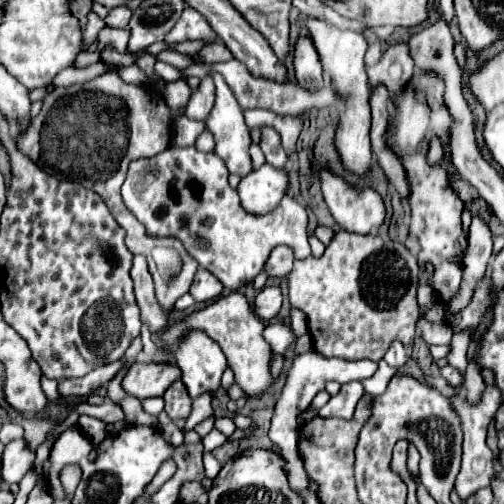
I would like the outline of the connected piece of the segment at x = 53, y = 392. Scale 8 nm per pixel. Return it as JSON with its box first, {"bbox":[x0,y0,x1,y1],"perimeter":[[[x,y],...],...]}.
{"bbox":[42,376,62,402],"perimeter":[[[42,376],[42,390],[46,392],[46,396],[52,400],[52,402],[58,402],[62,396],[58,394],[58,382],[52,380],[52,378],[46,378]]]}

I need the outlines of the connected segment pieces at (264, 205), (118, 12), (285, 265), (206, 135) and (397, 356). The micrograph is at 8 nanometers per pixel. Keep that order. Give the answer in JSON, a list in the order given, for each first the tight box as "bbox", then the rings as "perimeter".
[{"bbox":[236,164,288,214],"perimeter":[[[270,164],[252,170],[244,176],[236,188],[240,196],[240,206],[248,214],[268,214],[278,206],[282,194],[288,188],[288,174],[284,170],[274,170]]]},{"bbox":[104,6,132,28],"perimeter":[[[118,6],[118,8],[112,8],[110,14],[104,18],[104,22],[112,28],[128,28],[128,22],[130,22],[130,16],[132,12],[126,10],[124,6]]]},{"bbox":[262,246,294,278],"perimeter":[[[278,246],[274,252],[270,252],[268,260],[262,266],[262,272],[268,278],[282,278],[290,272],[292,262],[294,262],[294,256],[290,254],[290,250],[286,250],[286,246]]]},{"bbox":[196,130,214,152],"perimeter":[[[204,130],[204,132],[198,136],[198,140],[196,140],[196,150],[200,150],[200,152],[212,152],[212,150],[214,150],[214,138],[212,138],[212,134],[210,134],[208,130]]]},{"bbox":[384,342,408,368],"perimeter":[[[392,342],[390,344],[390,348],[388,348],[388,352],[384,354],[384,360],[390,364],[390,366],[394,366],[394,368],[402,368],[404,364],[406,364],[406,360],[408,360],[408,356],[406,356],[406,350],[404,350],[404,346],[402,346],[402,342]]]}]

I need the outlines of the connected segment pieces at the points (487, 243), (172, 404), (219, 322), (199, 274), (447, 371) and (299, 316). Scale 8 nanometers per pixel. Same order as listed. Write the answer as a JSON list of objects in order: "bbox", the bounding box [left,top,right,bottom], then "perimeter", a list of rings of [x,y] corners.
[{"bbox":[446,218,492,314],"perimeter":[[[472,218],[472,226],[470,226],[470,234],[468,234],[468,246],[466,246],[466,252],[462,258],[462,284],[460,284],[458,292],[446,304],[448,314],[456,314],[464,306],[468,306],[468,302],[472,300],[476,284],[482,280],[482,276],[486,272],[490,254],[492,254],[490,230],[484,224],[484,220]]]},{"bbox":[164,380,192,422],"perimeter":[[[176,380],[166,392],[164,392],[164,410],[166,414],[176,422],[180,418],[188,418],[190,410],[192,410],[192,398],[188,396],[186,386]]]},{"bbox":[162,290,272,396],"perimeter":[[[238,290],[228,292],[220,298],[216,298],[216,302],[212,302],[210,306],[188,316],[184,322],[178,322],[176,326],[166,328],[162,332],[162,340],[172,354],[174,354],[174,348],[178,346],[178,342],[182,340],[182,334],[186,334],[186,330],[192,330],[192,328],[204,330],[210,338],[214,338],[220,344],[220,348],[228,360],[228,366],[234,372],[234,380],[246,392],[246,396],[258,396],[264,390],[268,390],[268,386],[272,384],[272,376],[268,370],[268,360],[270,360],[272,350],[270,350],[268,342],[262,338],[262,330],[264,330],[262,320],[256,318],[256,314],[252,312],[252,308],[242,292],[238,292]]]},{"bbox":[190,268,224,302],"perimeter":[[[198,268],[194,274],[194,282],[190,286],[190,294],[194,296],[196,302],[208,302],[208,300],[214,300],[216,296],[220,296],[222,288],[224,286],[218,282],[218,278],[210,276],[208,270]]]},{"bbox":[440,364,464,386],"perimeter":[[[448,364],[448,366],[444,366],[440,372],[442,372],[442,376],[444,376],[452,386],[462,386],[464,378],[462,378],[462,374],[460,374],[454,366],[450,366],[450,364]]]},{"bbox":[292,308,308,336],"perimeter":[[[292,308],[292,328],[294,328],[294,334],[298,334],[298,336],[308,332],[306,316],[300,310],[296,310],[296,308]]]}]

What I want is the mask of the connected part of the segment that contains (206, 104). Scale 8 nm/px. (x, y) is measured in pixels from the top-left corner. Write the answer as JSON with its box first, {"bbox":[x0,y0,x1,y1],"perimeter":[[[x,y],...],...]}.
{"bbox":[184,76,214,120],"perimeter":[[[208,76],[202,80],[200,88],[192,94],[184,114],[190,120],[206,120],[206,114],[212,104],[214,104],[214,82],[210,82],[210,76]]]}

